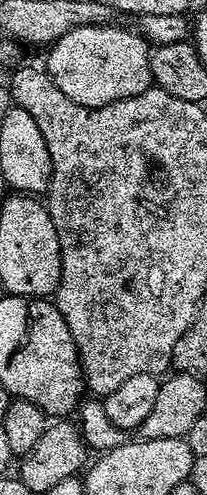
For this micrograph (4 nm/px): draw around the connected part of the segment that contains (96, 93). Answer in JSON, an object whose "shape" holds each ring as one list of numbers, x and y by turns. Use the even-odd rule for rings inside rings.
{"shape":[[84,26,71,28,59,41,48,47,49,55,45,58,43,69,51,80,55,80,55,88,63,92,75,104,83,104,87,108,103,108,107,104,115,104,119,100,127,100,131,96,139,96,139,92,147,92,153,85,153,73,149,63,150,43,142,34,129,26]]}

